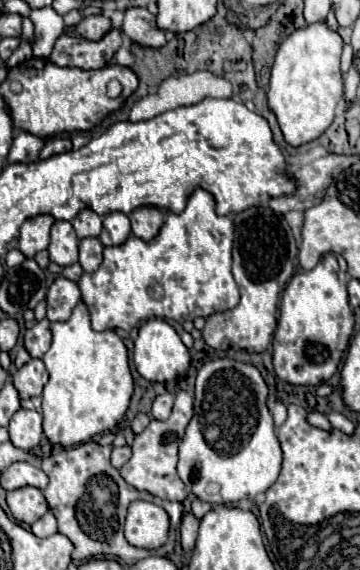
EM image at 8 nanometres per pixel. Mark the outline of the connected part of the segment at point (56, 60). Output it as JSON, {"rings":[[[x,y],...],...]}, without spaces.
{"rings":[[[111,28],[99,42],[63,34],[57,38],[49,60],[57,66],[71,66],[71,68],[75,66],[91,70],[105,66],[119,46],[121,46],[121,32],[117,28]]]}

